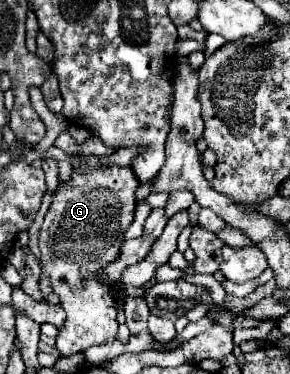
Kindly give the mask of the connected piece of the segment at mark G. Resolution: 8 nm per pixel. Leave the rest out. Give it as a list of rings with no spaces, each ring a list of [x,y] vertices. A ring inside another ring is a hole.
[[[63,131],[53,145],[73,157],[73,171],[71,179],[63,181],[53,195],[53,203],[41,227],[39,249],[43,269],[49,273],[53,291],[59,295],[61,307],[67,313],[55,345],[65,357],[71,357],[89,349],[91,345],[105,345],[115,341],[117,289],[105,283],[101,275],[109,263],[119,259],[121,245],[125,243],[123,235],[133,223],[137,205],[135,191],[139,187],[139,179],[131,167],[119,165],[105,165],[89,173],[81,173],[81,147],[71,139],[67,131]]]

